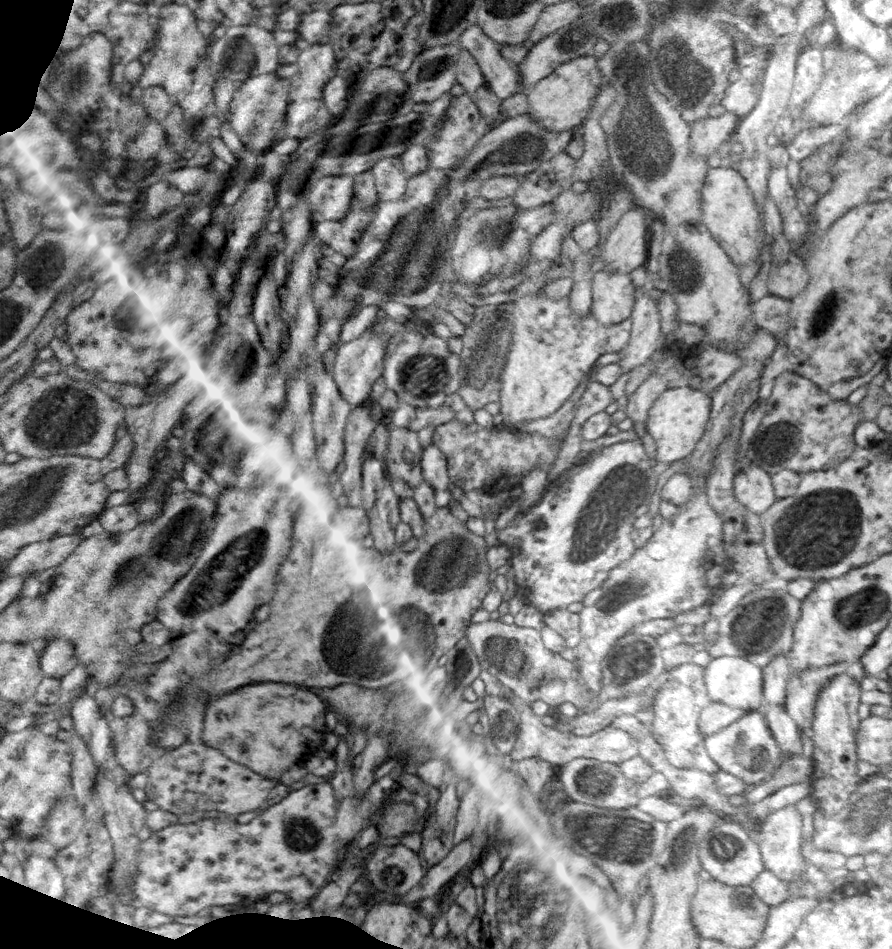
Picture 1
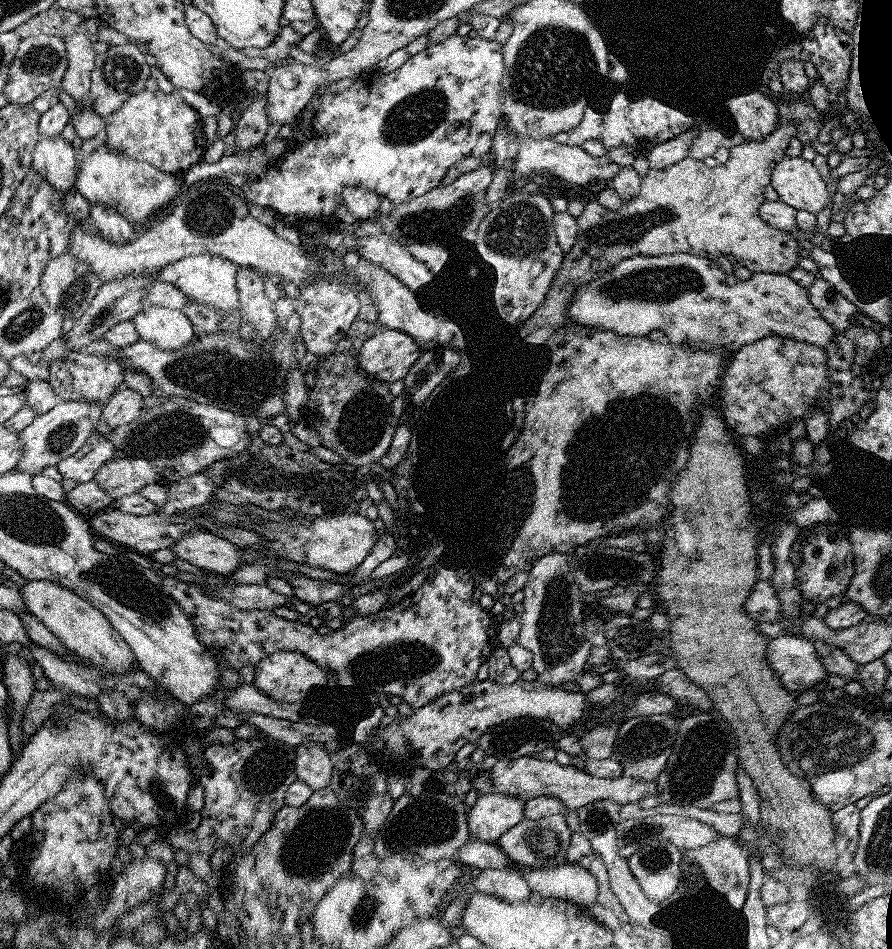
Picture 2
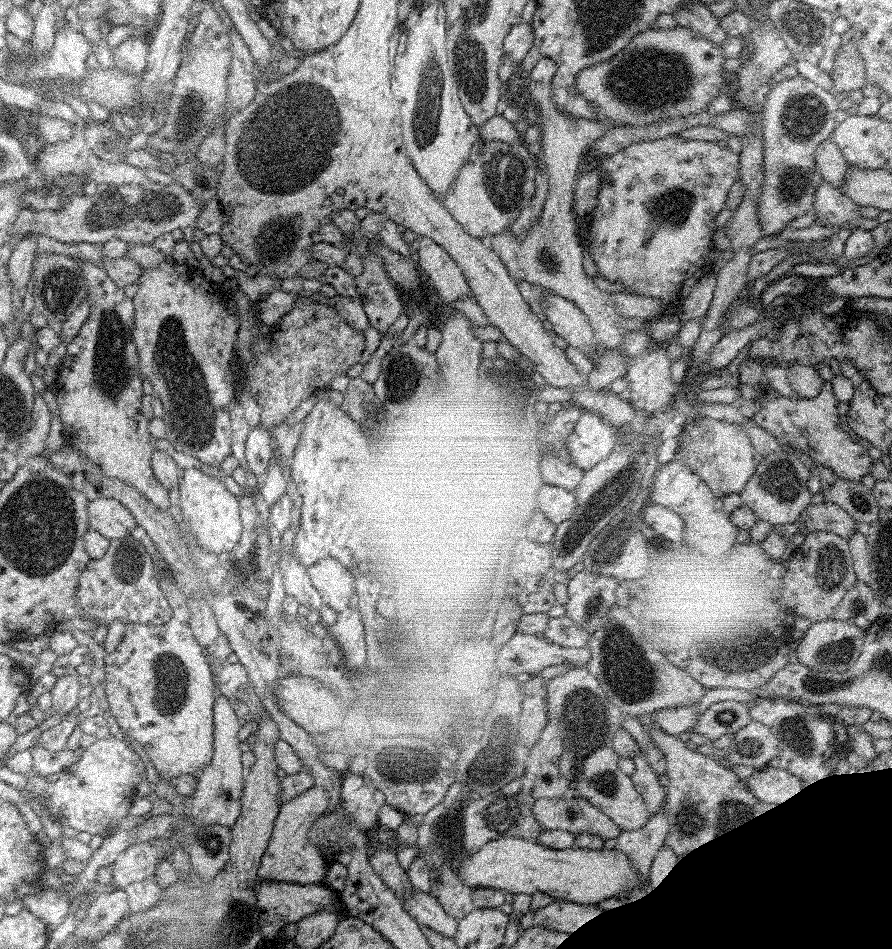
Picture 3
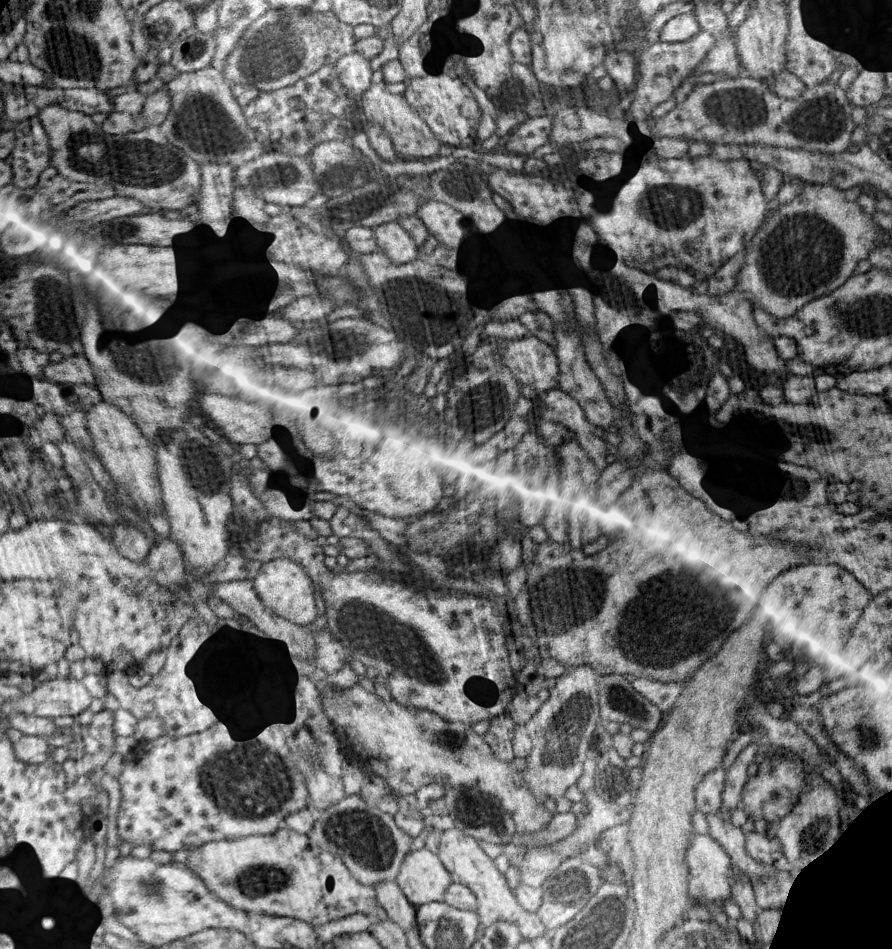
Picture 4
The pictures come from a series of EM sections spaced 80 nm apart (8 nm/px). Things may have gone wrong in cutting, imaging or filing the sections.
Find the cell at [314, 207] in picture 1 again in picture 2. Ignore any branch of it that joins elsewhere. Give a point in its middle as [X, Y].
[210, 280]

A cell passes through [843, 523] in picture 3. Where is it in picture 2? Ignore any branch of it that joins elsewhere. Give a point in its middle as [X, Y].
[82, 54]

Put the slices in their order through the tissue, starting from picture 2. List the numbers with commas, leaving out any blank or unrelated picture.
2, 4, 1, 3

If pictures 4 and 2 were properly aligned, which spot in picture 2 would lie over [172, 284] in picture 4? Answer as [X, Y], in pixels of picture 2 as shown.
[22, 454]

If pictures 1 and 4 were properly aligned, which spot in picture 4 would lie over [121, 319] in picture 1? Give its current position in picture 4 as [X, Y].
[698, 199]

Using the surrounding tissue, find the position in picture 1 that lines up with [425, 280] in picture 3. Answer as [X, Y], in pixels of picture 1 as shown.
[353, 434]

